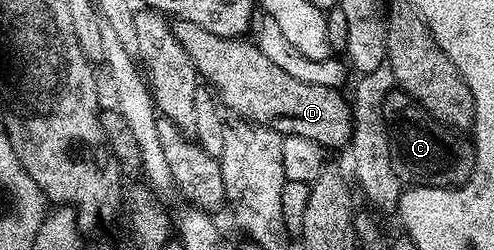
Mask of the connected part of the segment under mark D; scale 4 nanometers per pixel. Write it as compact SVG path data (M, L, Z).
M188 25L183 29L187 30L178 31L179 41L191 57L196 75L212 82L210 85L217 91L218 101L224 107L227 105L234 117L268 126L284 136L296 134L311 138L324 148L346 147L350 143L352 107L346 101L343 103L338 89L293 80L289 72L281 72L252 41L243 42L242 37L222 38L200 26Z

